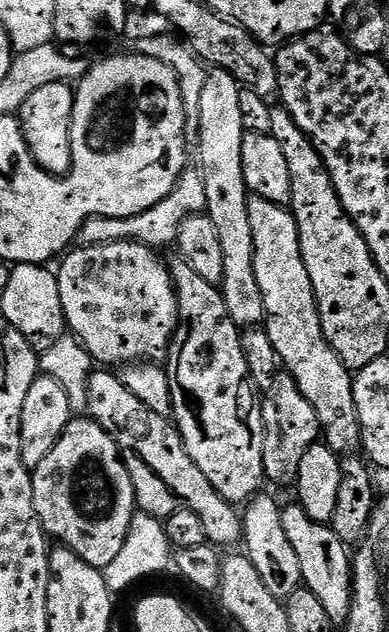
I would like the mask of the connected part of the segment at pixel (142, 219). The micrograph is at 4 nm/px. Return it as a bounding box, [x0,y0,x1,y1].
[79,166,207,249]

